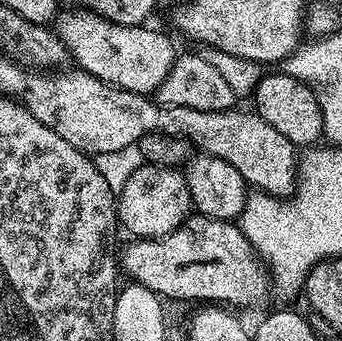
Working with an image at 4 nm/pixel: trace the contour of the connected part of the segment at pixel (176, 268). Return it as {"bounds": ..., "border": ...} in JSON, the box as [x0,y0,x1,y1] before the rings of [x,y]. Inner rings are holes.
{"bounds":[121,215,273,309],"border":[[[192,215],[187,218],[183,224],[178,225],[174,231],[164,237],[144,237],[142,239],[135,239],[130,242],[132,245],[127,245],[121,249],[121,269],[122,272],[128,273],[130,280],[137,284],[144,285],[149,291],[153,292],[160,299],[168,301],[199,301],[195,303],[218,303],[223,307],[235,307],[233,305],[240,305],[241,308],[247,309],[250,305],[263,305],[267,301],[267,296],[272,296],[273,285],[269,280],[269,274],[262,261],[259,260],[259,255],[256,253],[253,246],[249,243],[247,236],[240,231],[238,224],[235,221],[222,221],[221,219],[213,219],[212,217],[201,217]]]}

